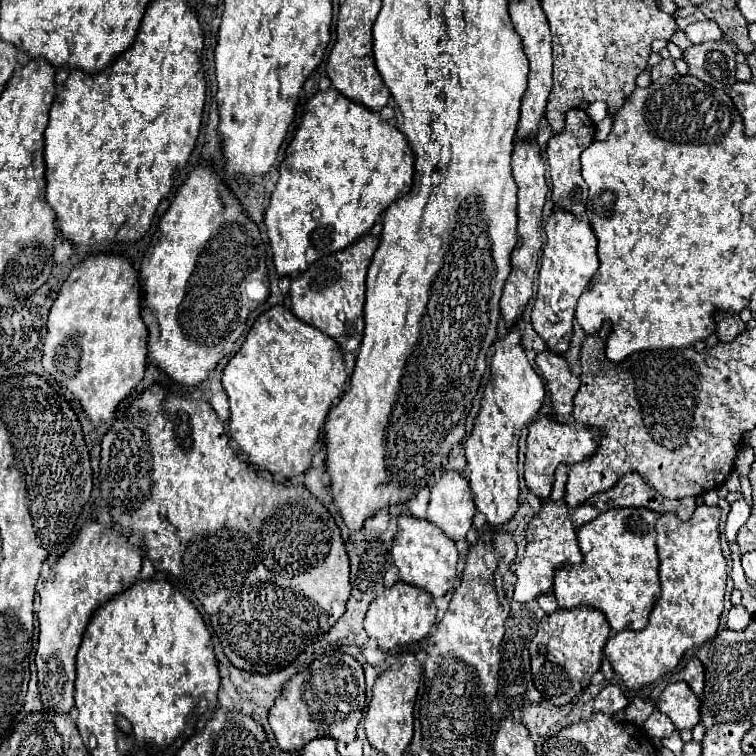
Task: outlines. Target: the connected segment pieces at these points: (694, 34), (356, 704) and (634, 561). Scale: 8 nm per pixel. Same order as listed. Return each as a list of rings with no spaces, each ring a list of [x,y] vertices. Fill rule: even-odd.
[[[712,20],[690,24],[684,32],[686,32],[688,40],[694,42],[694,44],[700,44],[700,42],[706,42],[706,40],[722,40],[722,30]]]
[[[334,648],[334,650],[326,650],[322,654],[312,652],[312,662],[308,668],[300,670],[298,674],[294,674],[282,688],[280,696],[276,698],[274,706],[270,708],[270,728],[278,740],[278,746],[284,750],[300,750],[304,748],[304,744],[308,744],[310,740],[318,738],[318,736],[332,736],[334,740],[342,740],[342,742],[352,742],[356,738],[356,726],[362,718],[362,710],[364,710],[364,698],[366,698],[366,682],[364,682],[364,668],[362,664],[350,656],[346,650],[342,648]]]
[[[612,508],[602,512],[598,518],[576,530],[580,552],[584,556],[582,564],[564,566],[554,576],[554,596],[560,608],[592,606],[604,612],[612,634],[622,630],[644,630],[648,624],[648,614],[660,596],[660,578],[658,578],[658,554],[656,554],[656,524],[658,514],[646,508]]]

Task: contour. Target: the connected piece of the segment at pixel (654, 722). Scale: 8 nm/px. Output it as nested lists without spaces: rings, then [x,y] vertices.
[[[658,710],[652,712],[652,716],[646,720],[644,728],[646,728],[648,736],[656,736],[656,738],[666,738],[666,736],[670,736],[676,730],[674,724],[670,724],[670,718],[664,716]]]

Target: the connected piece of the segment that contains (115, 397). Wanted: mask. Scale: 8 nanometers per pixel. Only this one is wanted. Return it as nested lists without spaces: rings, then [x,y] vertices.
[[[90,254],[72,270],[72,280],[66,280],[54,300],[48,314],[48,334],[44,340],[42,366],[50,374],[50,380],[58,380],[56,386],[66,388],[76,396],[92,420],[100,426],[104,420],[112,420],[116,406],[126,398],[136,384],[144,378],[146,354],[148,354],[148,330],[140,316],[142,312],[142,292],[138,284],[138,274],[132,260],[124,254]]]

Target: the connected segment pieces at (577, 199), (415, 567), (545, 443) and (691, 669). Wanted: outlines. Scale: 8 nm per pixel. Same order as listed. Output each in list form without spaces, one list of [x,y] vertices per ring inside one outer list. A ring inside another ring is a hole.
[[[572,108],[570,112],[566,112],[566,128],[560,134],[552,136],[546,146],[550,178],[552,178],[552,200],[556,208],[568,210],[576,216],[584,214],[584,206],[588,198],[588,184],[582,180],[582,174],[580,174],[580,154],[594,140],[594,132],[596,132],[596,126],[590,120],[590,116],[582,108]]]
[[[410,514],[398,516],[398,532],[392,542],[392,558],[400,570],[400,580],[430,592],[434,598],[444,596],[454,588],[458,550],[454,540],[442,534],[438,526],[428,520],[412,518]]]
[[[542,416],[534,420],[528,428],[528,438],[526,438],[526,464],[524,464],[524,480],[526,486],[540,498],[546,500],[552,490],[554,482],[554,470],[558,464],[576,464],[582,458],[586,460],[598,446],[600,432],[594,428],[588,428],[584,424],[560,424],[548,416]]]
[[[690,658],[686,668],[682,670],[682,676],[680,676],[690,688],[692,692],[702,698],[702,690],[704,690],[704,668],[702,668],[702,662],[698,658]]]

